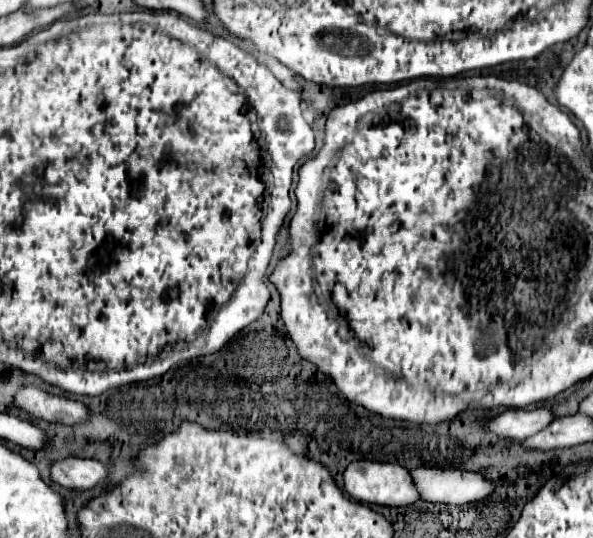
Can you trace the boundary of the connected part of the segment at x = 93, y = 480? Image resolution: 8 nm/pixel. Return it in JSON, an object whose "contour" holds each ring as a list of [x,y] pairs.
{"contour":[[[67,457],[51,463],[51,481],[65,489],[91,489],[107,475],[107,467],[93,459]]]}

